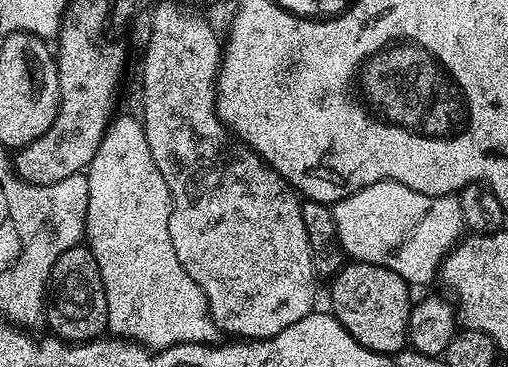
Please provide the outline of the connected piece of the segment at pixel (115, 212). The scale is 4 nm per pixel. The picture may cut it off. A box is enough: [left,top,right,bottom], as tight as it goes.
[85,115,220,350]

